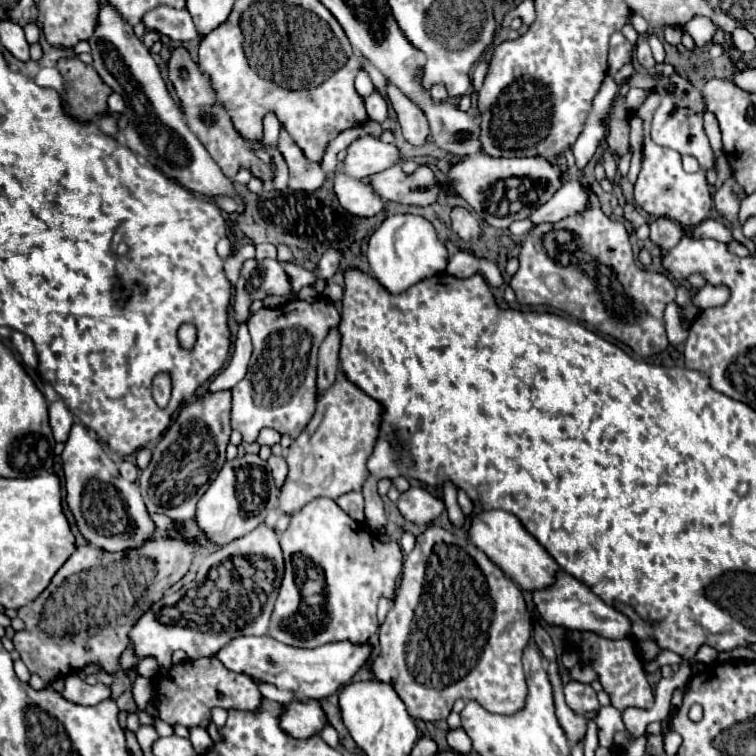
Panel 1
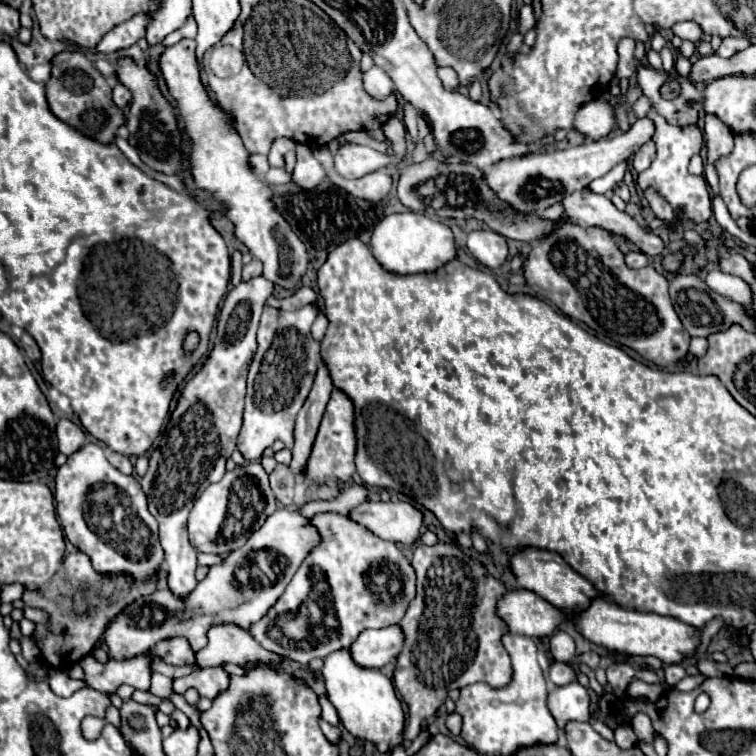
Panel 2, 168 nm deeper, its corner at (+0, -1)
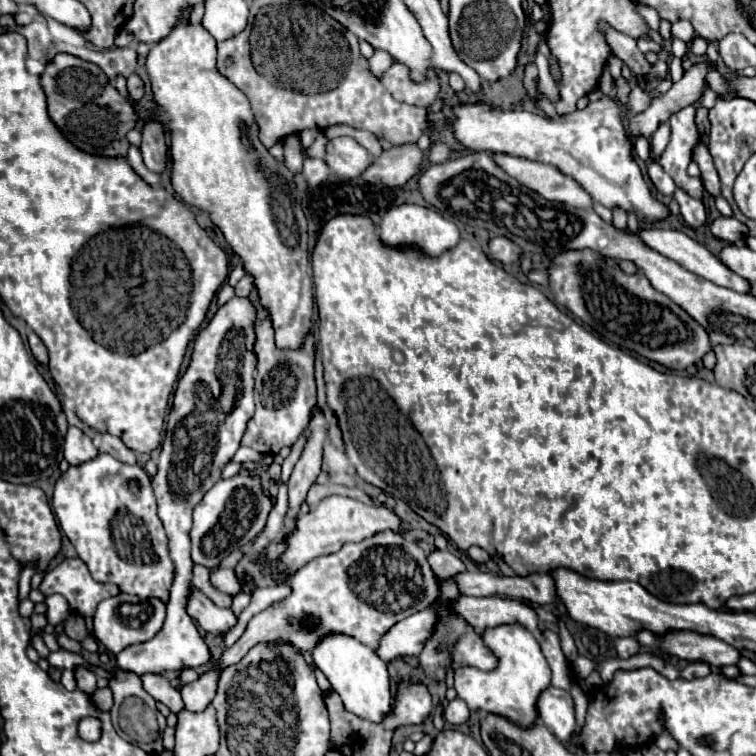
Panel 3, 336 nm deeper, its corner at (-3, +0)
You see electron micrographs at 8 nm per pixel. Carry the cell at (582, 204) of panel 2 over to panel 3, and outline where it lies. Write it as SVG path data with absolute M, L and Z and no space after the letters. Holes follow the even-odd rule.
M641 228L641 230L637 230L635 236L637 236L645 246L649 246L651 250L655 250L655 252L659 252L659 254L671 258L671 260L675 260L677 264L681 264L683 268L687 268L689 272L693 272L693 274L697 274L697 276L701 276L701 278L705 278L705 280L711 280L711 282L715 282L715 284L719 284L719 286L725 286L725 288L731 288L731 290L735 290L735 292L747 292L747 290L749 290L749 282L747 282L745 278L741 278L741 276L737 276L735 272L731 272L717 256L713 256L705 246L697 244L695 240L691 240L691 238L685 236L683 232L663 230L663 228Z

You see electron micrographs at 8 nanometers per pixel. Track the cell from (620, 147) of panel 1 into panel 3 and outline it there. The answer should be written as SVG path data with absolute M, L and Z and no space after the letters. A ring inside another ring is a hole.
M617 78L615 80L615 84L617 84L617 96L615 96L615 100L617 102L621 102L621 104L627 104L629 102L629 92L631 92L631 86L629 86L629 82L625 80L625 78Z

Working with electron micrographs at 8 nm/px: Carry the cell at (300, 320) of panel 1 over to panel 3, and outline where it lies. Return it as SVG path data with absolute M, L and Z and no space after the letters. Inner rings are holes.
M267 316L265 320L259 322L257 326L257 342L255 342L255 356L259 360L257 364L257 376L255 376L255 414L253 418L247 422L247 430L243 434L241 446L249 446L259 450L261 454L277 454L283 446L293 446L297 442L297 438L303 434L303 430L307 428L309 416L311 416L311 408L317 404L317 396L315 396L315 378L313 378L313 324L305 336L305 342L299 350L283 350L275 346L275 330L271 324L271 318Z

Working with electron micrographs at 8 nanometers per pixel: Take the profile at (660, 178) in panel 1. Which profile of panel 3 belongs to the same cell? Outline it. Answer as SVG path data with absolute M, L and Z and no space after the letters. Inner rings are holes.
M687 106L669 118L671 140L657 160L661 168L675 180L677 188L685 190L691 198L703 198L701 178L687 174L687 166L693 160L693 148L699 142L699 130L695 124L695 106Z

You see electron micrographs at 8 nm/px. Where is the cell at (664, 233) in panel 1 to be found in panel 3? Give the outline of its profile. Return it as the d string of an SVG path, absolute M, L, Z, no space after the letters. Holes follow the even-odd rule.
M651 162L647 172L649 172L649 178L651 178L655 190L657 190L661 196L673 196L673 192L675 192L675 182L671 180L671 176L667 176L667 174L663 172L663 168L659 168L657 162Z

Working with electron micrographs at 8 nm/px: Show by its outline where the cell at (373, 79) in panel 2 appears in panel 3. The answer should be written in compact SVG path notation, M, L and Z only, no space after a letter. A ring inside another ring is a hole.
M375 50L375 54L373 54L371 60L369 60L371 74L373 74L375 78L381 78L381 76L387 72L389 66L391 66L391 56L387 56L387 52L379 52L379 50Z

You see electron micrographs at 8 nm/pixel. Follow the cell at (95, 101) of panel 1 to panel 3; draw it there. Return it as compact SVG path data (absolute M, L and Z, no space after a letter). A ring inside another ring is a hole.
M57 54L41 74L41 86L47 96L49 116L59 130L81 150L99 156L125 156L129 142L125 134L135 128L135 110L109 82L105 72L83 58Z

